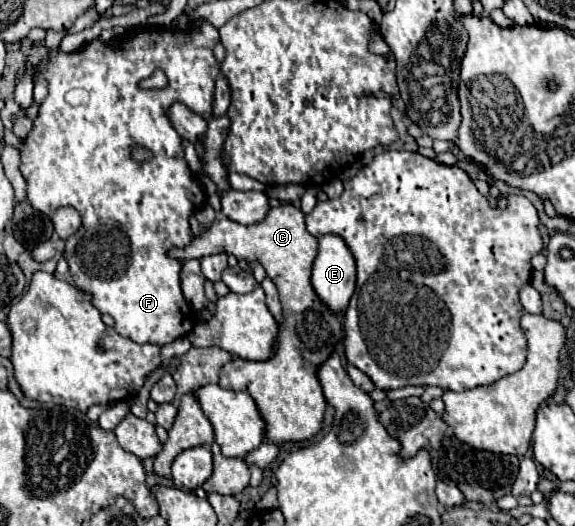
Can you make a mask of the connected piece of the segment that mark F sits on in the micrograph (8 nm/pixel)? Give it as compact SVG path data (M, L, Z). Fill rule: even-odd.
M203 23L201 27L189 31L189 33L169 33L169 31L143 31L143 33L137 33L133 35L123 49L111 49L109 45L101 43L99 39L93 39L89 45L85 45L83 49L75 51L75 53L57 53L55 49L47 49L47 47L39 47L39 45L33 45L29 51L26 52L25 61L23 67L17 76L16 85L21 80L25 71L29 67L33 67L35 63L41 61L41 57L45 57L47 53L51 55L51 65L39 73L39 75L47 75L49 79L49 95L45 97L45 101L39 105L39 113L37 117L33 119L33 129L31 133L27 135L23 147L21 147L21 165L19 165L19 171L21 175L25 177L27 181L27 199L29 199L29 205L33 205L33 209L46 214L52 215L59 207L75 207L83 219L83 225L81 229L67 239L65 243L65 261L69 263L69 269L71 269L71 275L73 275L73 283L91 295L91 301L93 305L101 311L101 313L107 313L115 319L115 331L121 333L123 337L129 337L133 339L135 343L155 343L155 345L165 345L165 343L171 343L179 337L185 337L193 331L193 327L197 325L197 313L191 309L191 305L185 301L183 293L181 293L181 287L179 287L179 271L181 271L181 261L177 259L171 259L167 257L167 249L177 245L177 247L183 247L191 241L193 233L191 233L191 227L189 227L189 215L191 211L195 211L195 195L194 193L203 193L203 189L199 181L191 175L185 159L183 159L183 147L181 147L181 137L177 135L177 131L171 127L167 115L165 115L165 109L173 103L173 101L181 101L185 103L191 111L199 113L203 119L209 119L213 117L211 113L211 103L213 103L213 89L215 89L215 79L219 75L219 63L217 59L213 57L213 45L217 43L219 39L219 33L215 27L211 27L209 23ZM157 69L161 69L167 77L167 85L163 89L143 89L141 87L141 81L143 79L149 79ZM67 95L85 95L85 103L79 103L79 105L71 105L67 103ZM131 143L139 143L139 145L145 145L147 149L153 151L153 159L147 161L147 163L137 163L131 159L129 155L129 145Z

